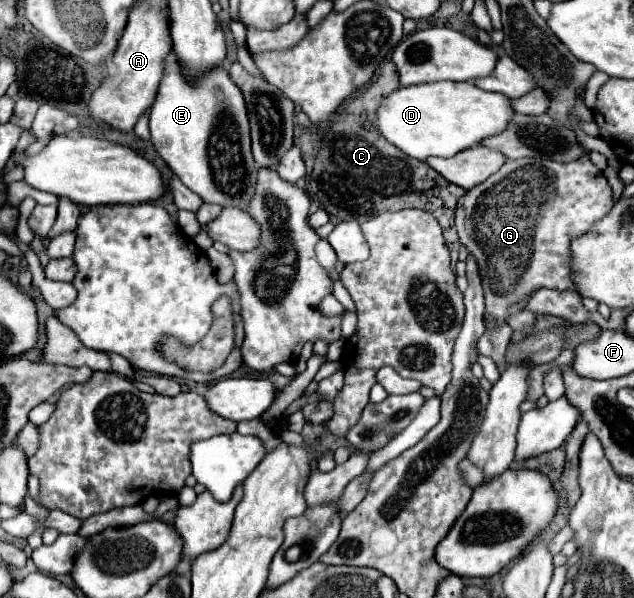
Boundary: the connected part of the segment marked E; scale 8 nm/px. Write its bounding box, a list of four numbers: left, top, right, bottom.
[150,52,258,210]

